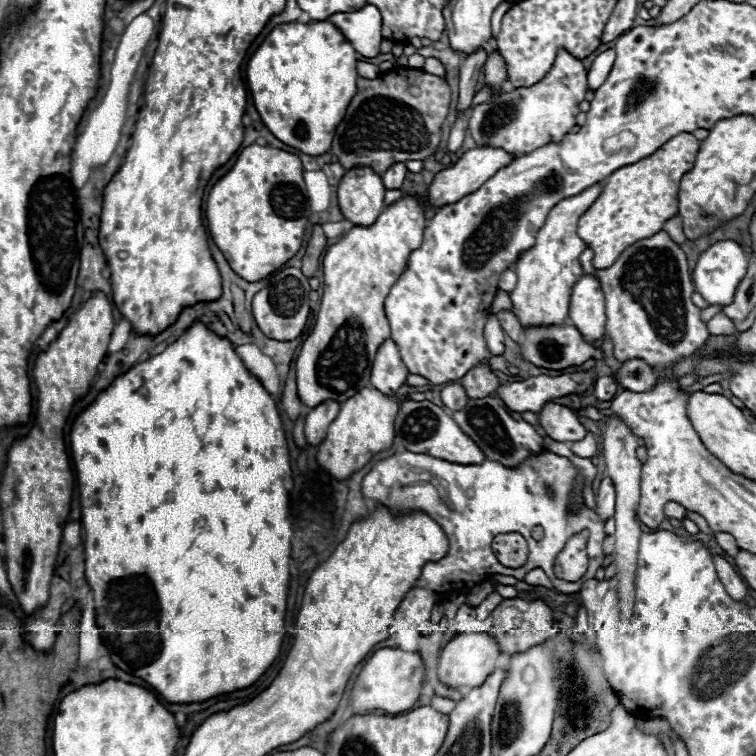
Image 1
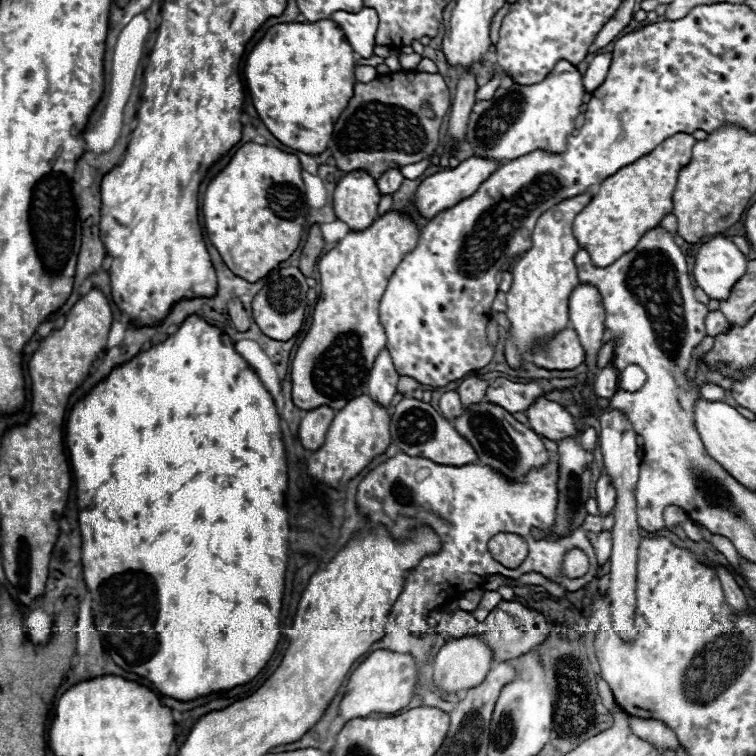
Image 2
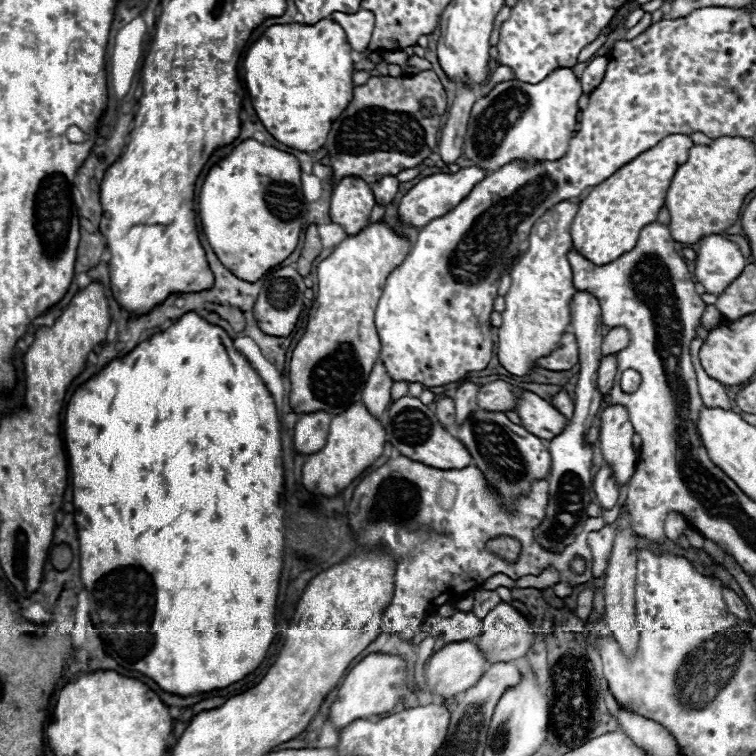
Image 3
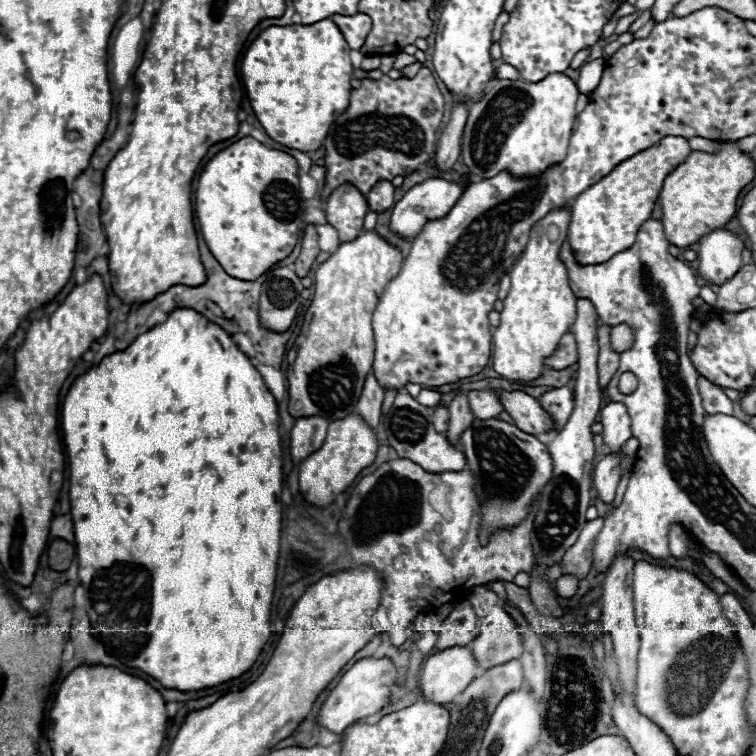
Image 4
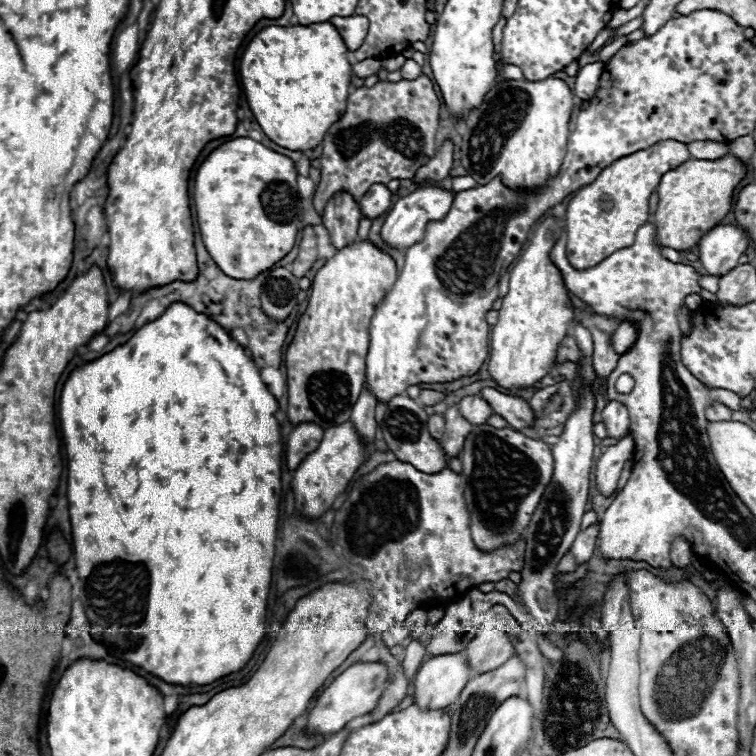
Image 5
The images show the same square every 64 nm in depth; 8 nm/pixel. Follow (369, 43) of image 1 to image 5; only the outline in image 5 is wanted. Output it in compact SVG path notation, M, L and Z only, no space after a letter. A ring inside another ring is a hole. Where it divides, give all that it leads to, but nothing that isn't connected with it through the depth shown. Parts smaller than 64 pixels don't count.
M348 16L348 18L332 18L330 20L334 24L334 28L338 30L338 34L342 36L344 44L348 50L358 50L366 38L368 32L368 18L364 16Z

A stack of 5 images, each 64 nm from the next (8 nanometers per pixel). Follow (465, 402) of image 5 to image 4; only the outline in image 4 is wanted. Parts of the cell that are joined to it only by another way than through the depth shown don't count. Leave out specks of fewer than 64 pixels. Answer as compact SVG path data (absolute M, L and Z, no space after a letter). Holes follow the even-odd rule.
M474 390L468 394L468 406L478 420L488 420L494 418L502 412L500 402L492 394L492 390Z

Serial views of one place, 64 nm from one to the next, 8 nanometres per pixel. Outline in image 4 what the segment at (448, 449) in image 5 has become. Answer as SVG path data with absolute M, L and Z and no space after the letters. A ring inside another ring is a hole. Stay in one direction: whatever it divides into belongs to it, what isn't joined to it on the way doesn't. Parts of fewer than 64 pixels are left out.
M462 392L458 394L450 406L448 406L448 430L446 430L446 438L452 446L458 446L458 438L470 428L472 424L472 414L470 414L470 408L468 408L468 392Z

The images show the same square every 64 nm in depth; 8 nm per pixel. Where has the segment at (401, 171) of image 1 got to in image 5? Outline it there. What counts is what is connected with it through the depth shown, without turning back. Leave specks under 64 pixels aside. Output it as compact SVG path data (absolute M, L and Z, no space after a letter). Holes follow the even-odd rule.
M376 184L372 186L360 200L360 212L364 218L376 220L378 216L382 216L384 212L388 212L388 208L392 206L390 202L392 194L388 192L388 188L384 184Z

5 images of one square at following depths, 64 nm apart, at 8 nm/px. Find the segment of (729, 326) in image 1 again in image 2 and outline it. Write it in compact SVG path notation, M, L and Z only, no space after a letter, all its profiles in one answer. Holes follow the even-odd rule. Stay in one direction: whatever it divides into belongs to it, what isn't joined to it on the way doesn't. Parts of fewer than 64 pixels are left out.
M712 310L704 318L704 326L706 326L706 334L708 336L716 336L716 334L728 330L730 328L730 322L724 318L724 314L720 310Z

